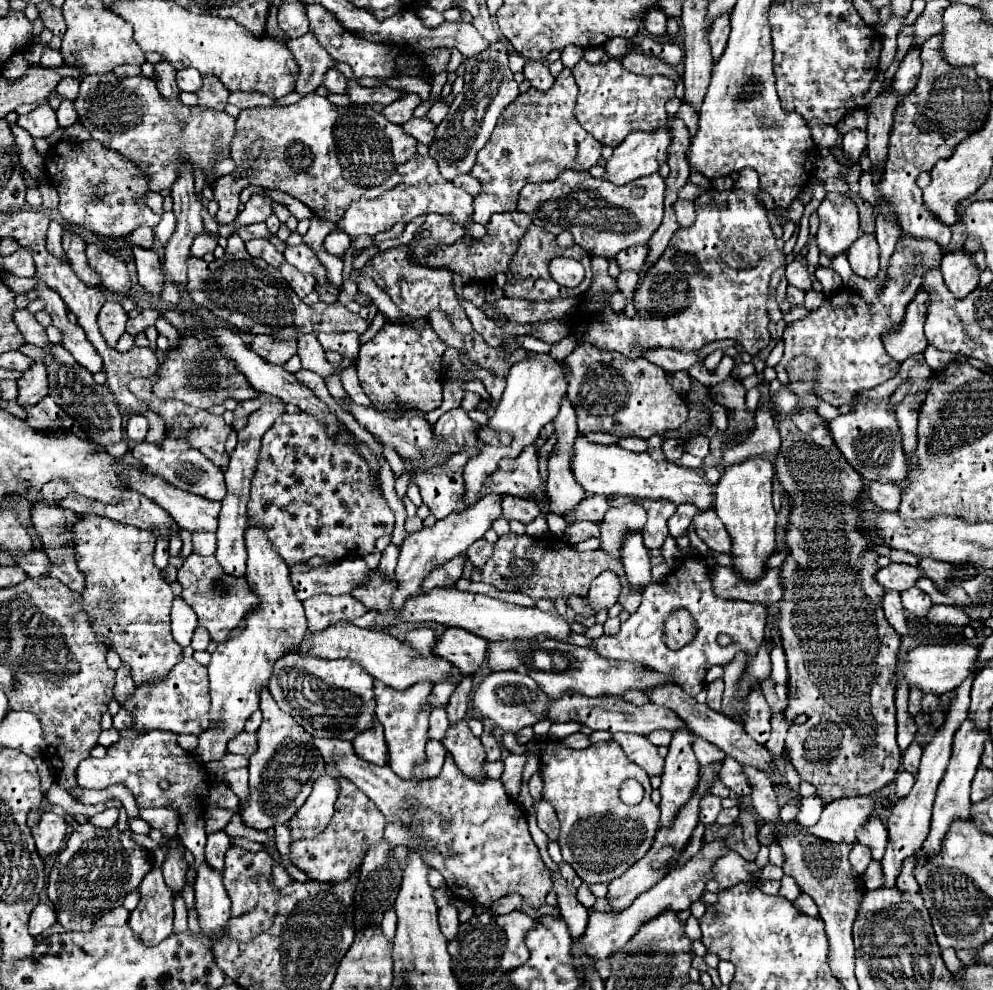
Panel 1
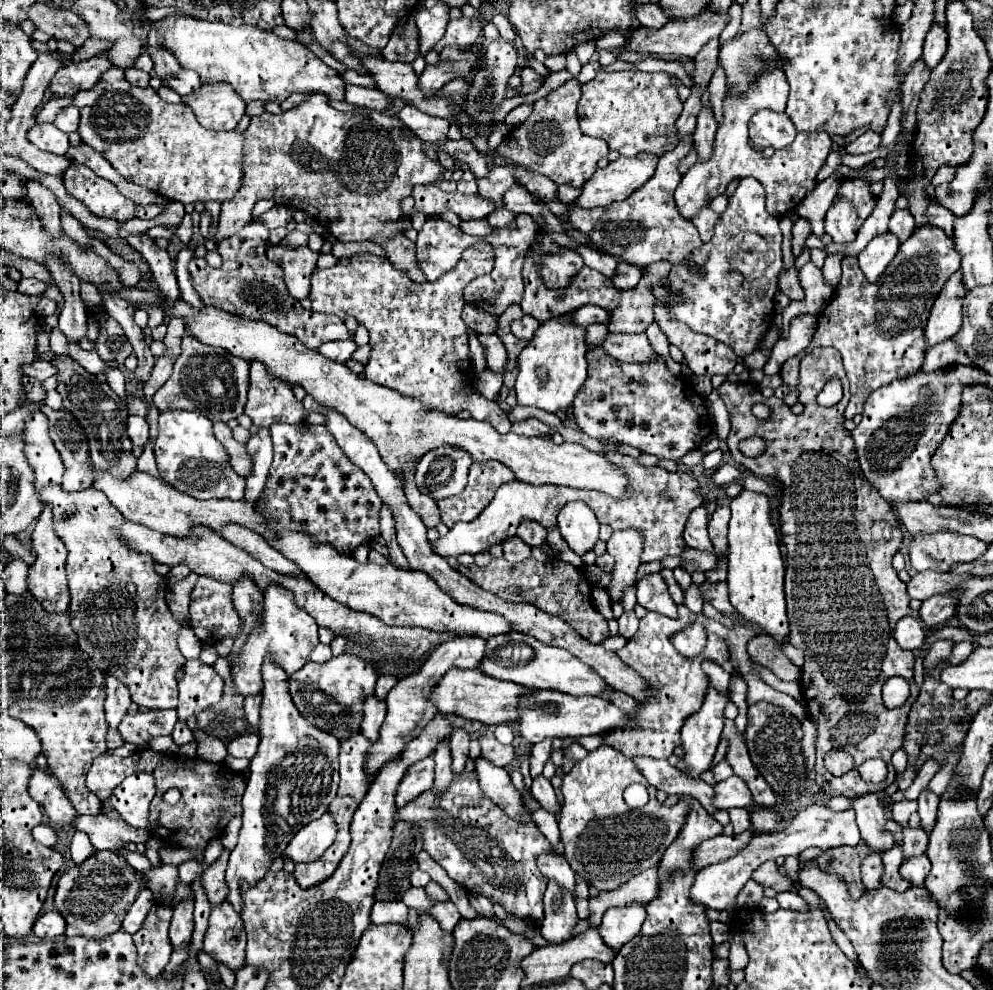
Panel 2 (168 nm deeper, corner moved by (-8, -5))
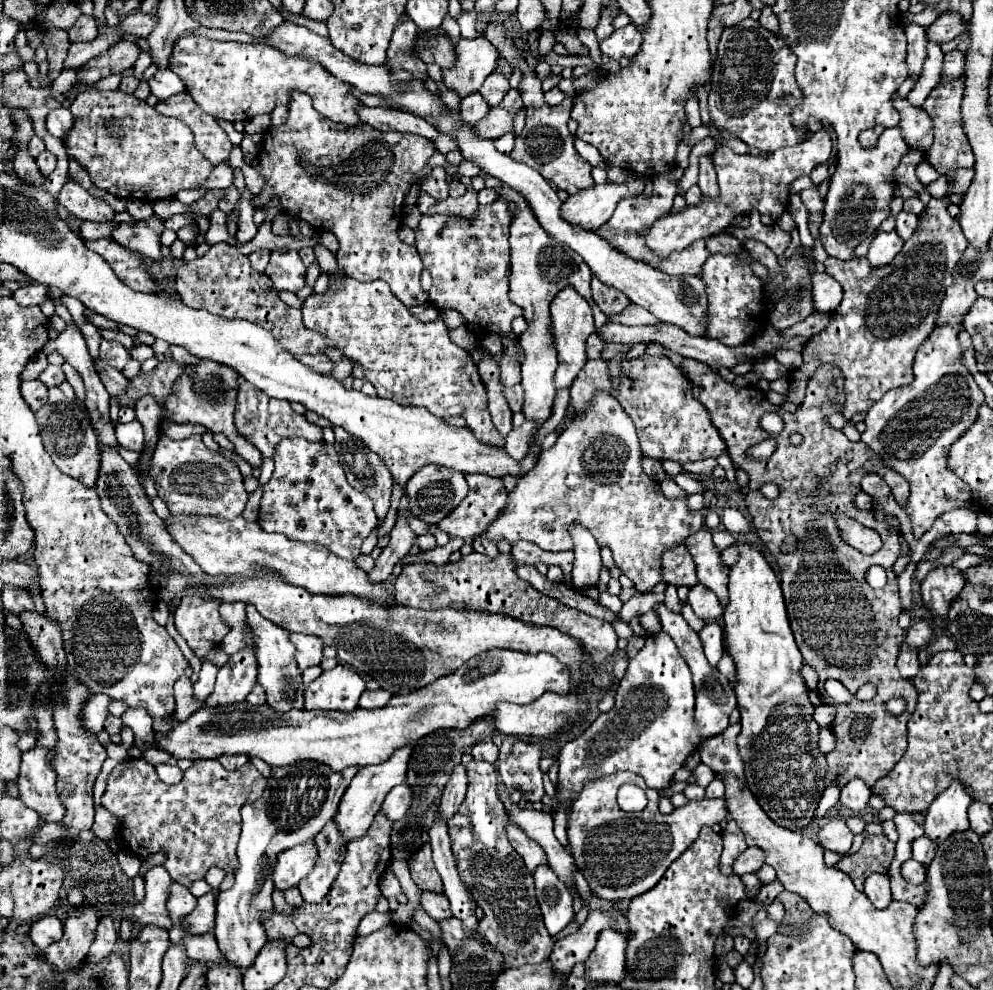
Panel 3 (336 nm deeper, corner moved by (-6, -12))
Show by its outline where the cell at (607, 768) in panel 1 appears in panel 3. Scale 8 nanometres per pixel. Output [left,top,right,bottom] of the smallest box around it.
[569,772,729,900]

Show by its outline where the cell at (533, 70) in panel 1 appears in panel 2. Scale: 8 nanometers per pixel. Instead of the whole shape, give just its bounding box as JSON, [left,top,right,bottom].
[521,67,545,95]

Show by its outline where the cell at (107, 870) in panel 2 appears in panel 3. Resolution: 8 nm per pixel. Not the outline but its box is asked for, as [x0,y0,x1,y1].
[45,908,97,972]

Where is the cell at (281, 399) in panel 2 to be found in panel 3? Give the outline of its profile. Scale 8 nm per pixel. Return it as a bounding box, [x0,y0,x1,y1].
[235,378,323,458]

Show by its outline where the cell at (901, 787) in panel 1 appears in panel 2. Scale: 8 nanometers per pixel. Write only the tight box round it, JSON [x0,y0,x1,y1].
[891,799,917,827]

